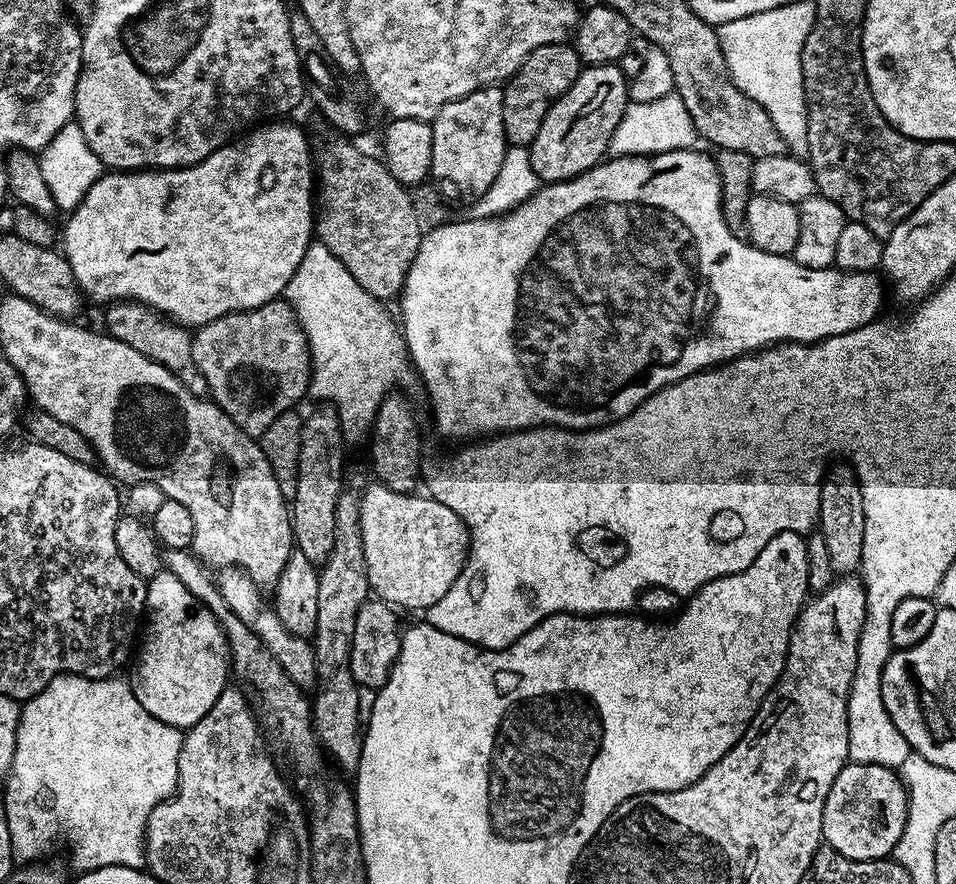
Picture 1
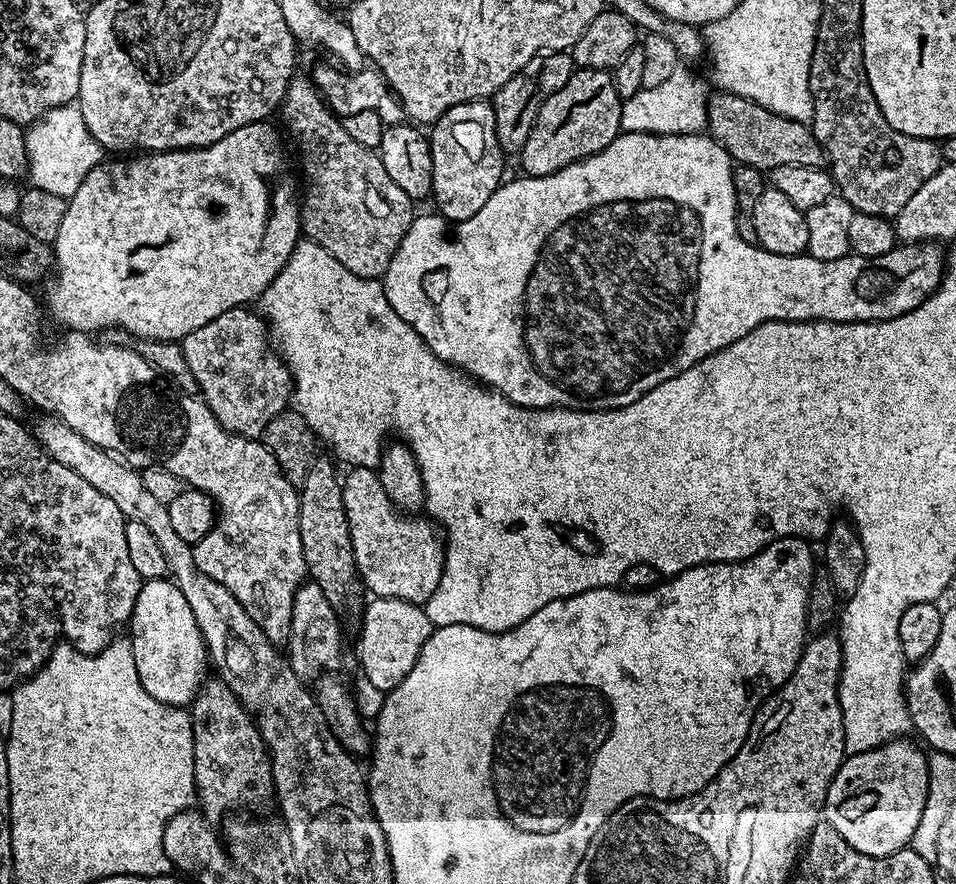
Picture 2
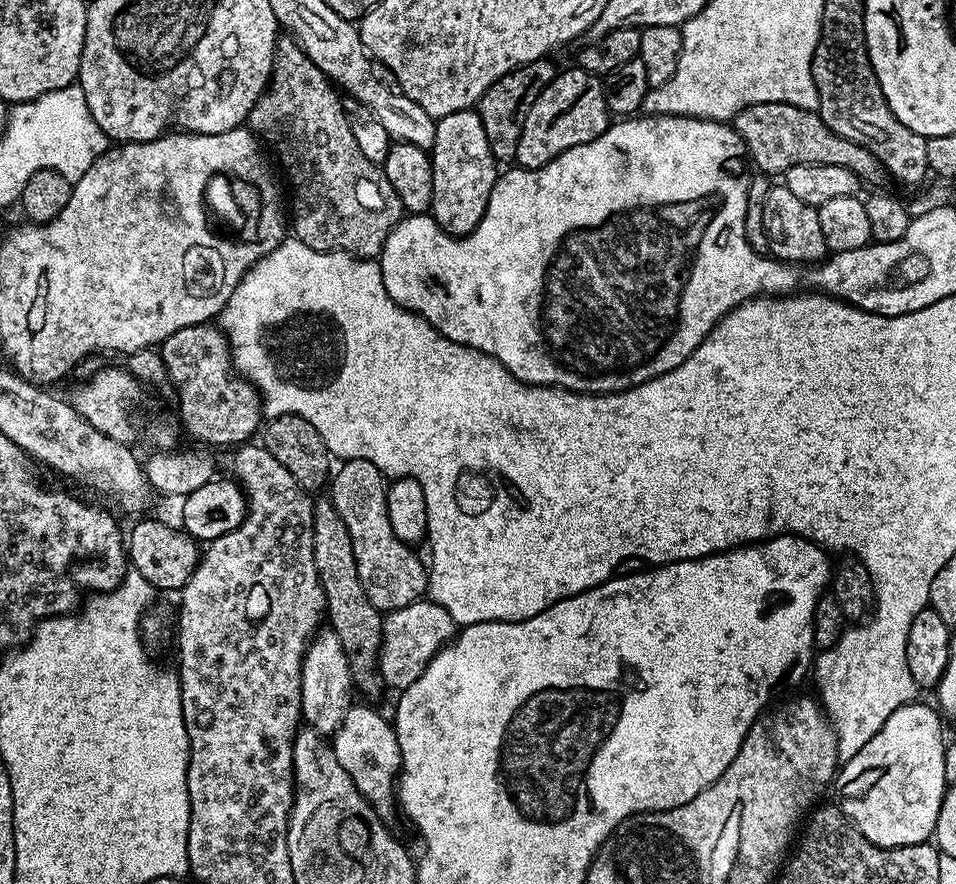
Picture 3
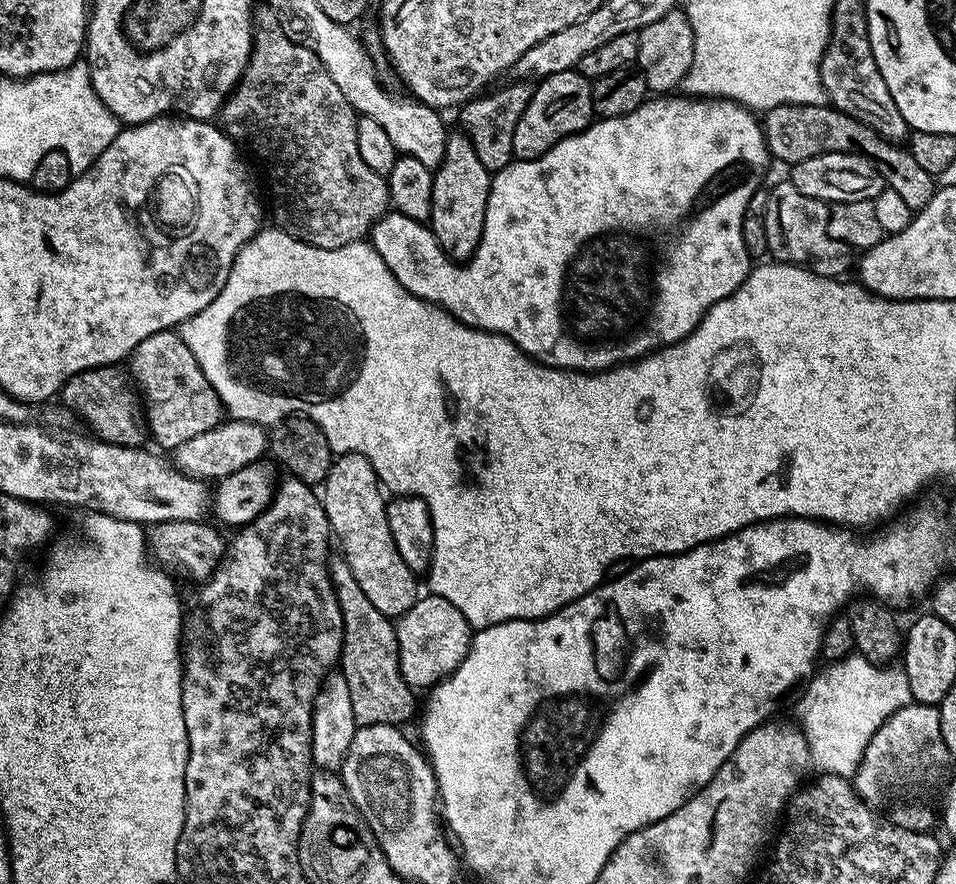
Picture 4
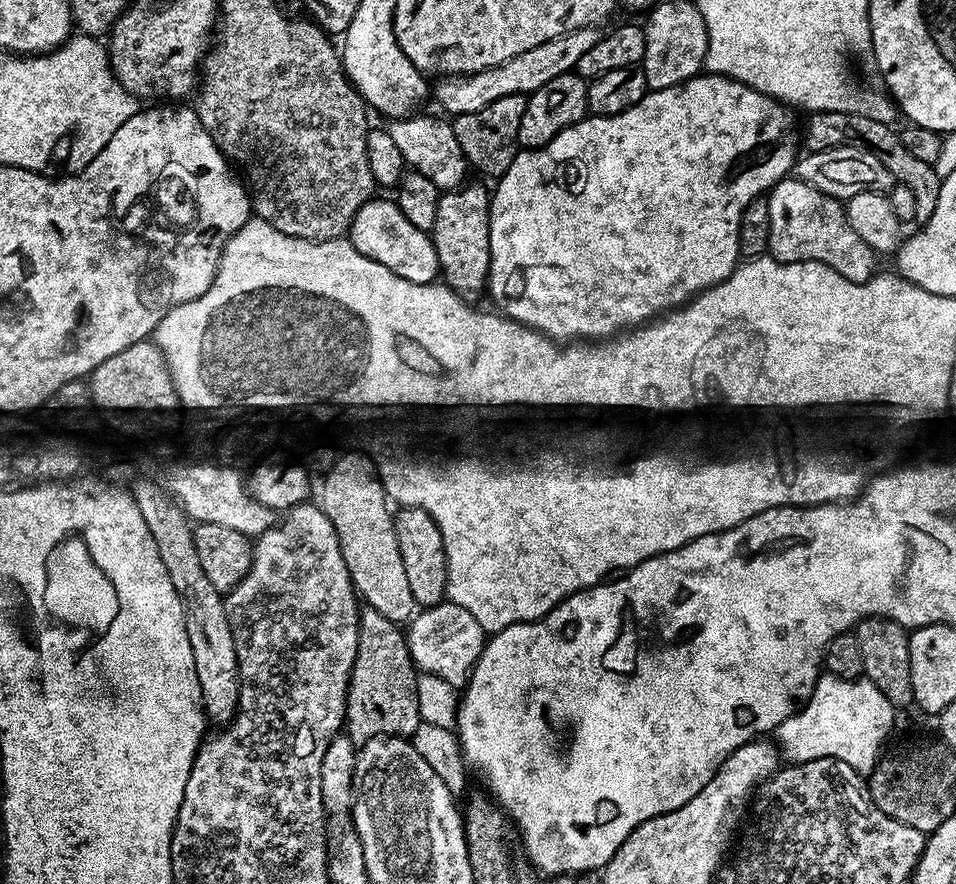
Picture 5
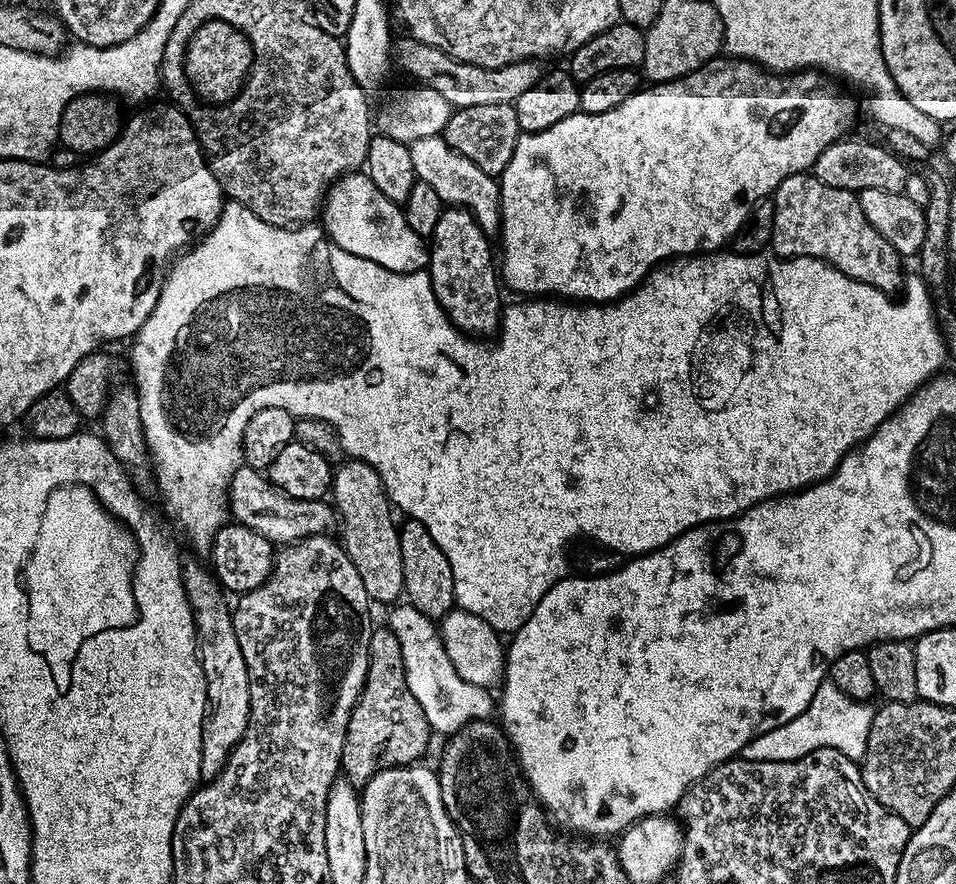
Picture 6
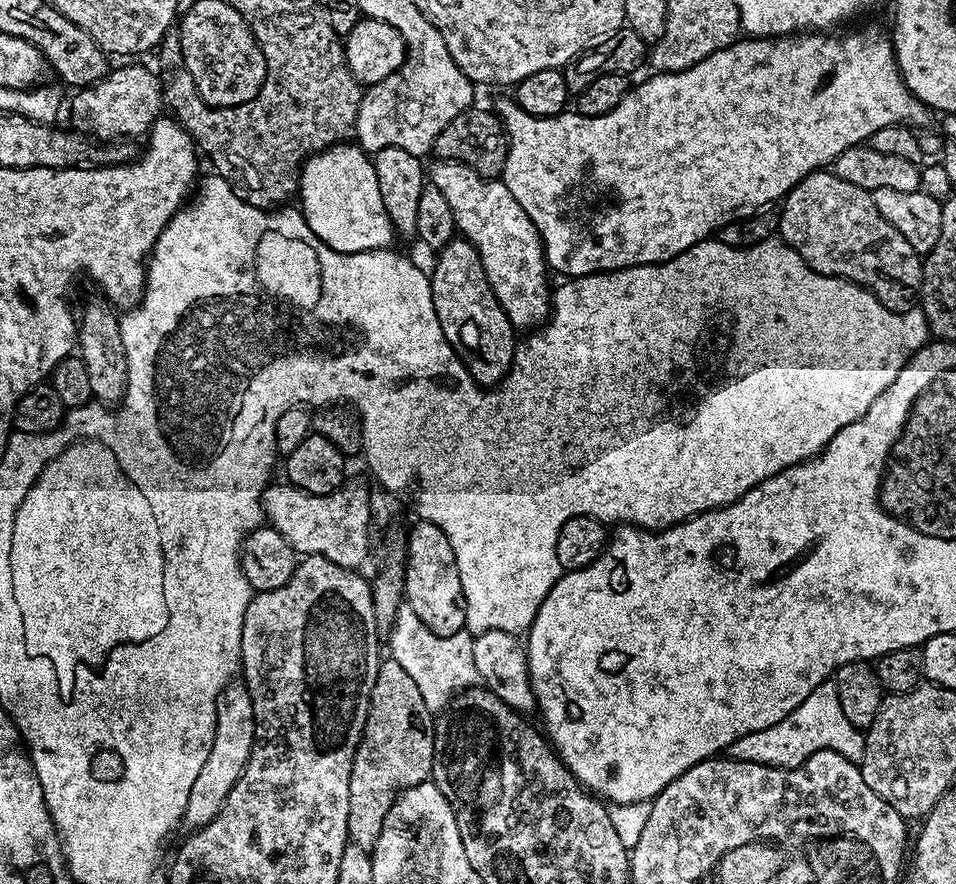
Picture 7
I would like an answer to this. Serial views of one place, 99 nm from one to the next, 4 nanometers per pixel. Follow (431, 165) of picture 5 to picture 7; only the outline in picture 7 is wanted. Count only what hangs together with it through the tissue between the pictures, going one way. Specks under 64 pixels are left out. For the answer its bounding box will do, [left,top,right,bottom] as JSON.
[430,160,550,330]

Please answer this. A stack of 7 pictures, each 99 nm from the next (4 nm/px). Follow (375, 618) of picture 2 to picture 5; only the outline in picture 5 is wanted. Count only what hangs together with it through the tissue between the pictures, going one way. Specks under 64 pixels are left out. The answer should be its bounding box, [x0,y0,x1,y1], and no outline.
[406,602,486,690]

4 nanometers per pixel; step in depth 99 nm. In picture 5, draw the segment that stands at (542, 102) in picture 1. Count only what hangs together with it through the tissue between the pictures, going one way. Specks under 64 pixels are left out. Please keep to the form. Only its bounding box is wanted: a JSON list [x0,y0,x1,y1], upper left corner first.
[451,94,528,178]

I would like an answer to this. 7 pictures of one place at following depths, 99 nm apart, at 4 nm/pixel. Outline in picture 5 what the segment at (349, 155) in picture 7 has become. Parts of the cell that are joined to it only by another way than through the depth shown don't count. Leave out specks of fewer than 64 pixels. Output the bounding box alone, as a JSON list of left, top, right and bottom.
[350,199,440,284]

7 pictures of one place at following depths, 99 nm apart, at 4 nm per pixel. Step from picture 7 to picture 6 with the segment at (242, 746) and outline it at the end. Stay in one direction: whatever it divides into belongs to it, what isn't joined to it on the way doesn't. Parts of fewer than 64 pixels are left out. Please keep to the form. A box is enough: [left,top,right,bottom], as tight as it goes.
[180,559,250,781]

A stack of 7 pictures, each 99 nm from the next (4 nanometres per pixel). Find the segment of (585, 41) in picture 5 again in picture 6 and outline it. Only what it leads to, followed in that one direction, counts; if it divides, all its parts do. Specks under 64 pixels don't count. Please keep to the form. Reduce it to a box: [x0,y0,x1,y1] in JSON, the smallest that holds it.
[394,39,542,109]

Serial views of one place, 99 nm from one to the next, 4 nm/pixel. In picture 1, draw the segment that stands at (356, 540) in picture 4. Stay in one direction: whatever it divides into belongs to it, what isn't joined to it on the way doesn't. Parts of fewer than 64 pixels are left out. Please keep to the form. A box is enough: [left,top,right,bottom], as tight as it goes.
[359,482,468,610]

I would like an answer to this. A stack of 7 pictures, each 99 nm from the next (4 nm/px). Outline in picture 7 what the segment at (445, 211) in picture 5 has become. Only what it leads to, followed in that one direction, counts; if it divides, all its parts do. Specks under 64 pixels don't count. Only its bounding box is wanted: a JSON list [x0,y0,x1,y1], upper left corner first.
[430,238,518,386]

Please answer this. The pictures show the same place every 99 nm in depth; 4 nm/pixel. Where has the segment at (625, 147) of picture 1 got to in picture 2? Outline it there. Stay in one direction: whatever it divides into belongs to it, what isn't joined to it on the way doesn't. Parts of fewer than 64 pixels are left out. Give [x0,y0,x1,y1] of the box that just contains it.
[620,66,709,136]

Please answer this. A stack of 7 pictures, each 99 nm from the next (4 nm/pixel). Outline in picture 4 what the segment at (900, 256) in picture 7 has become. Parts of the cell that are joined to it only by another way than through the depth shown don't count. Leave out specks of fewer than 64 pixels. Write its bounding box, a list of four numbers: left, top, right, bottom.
[766,182,854,277]

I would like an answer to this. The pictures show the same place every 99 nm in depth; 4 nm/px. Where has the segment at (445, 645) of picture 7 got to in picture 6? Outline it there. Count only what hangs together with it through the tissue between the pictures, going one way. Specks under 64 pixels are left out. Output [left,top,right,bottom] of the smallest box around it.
[386,602,496,736]

